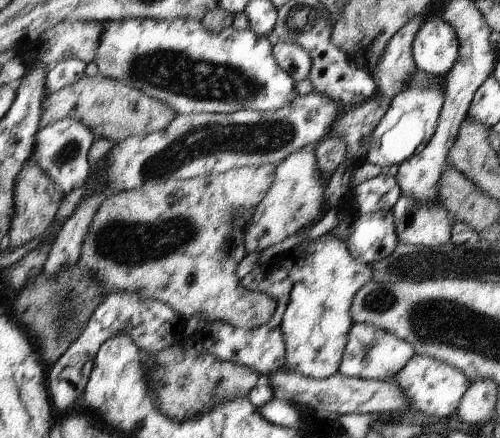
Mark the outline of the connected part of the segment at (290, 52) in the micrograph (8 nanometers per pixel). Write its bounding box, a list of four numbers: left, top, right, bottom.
[274,40,311,81]

